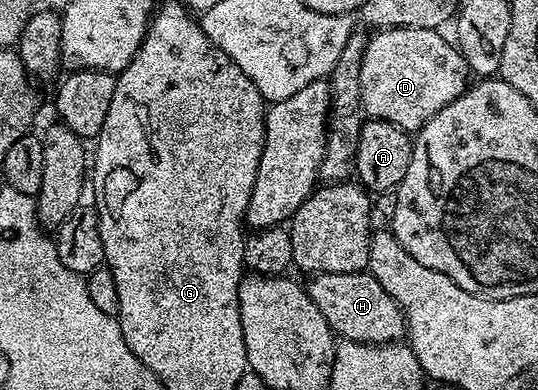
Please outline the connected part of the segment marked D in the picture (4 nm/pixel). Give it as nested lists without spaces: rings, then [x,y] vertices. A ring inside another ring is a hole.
[[[386,28],[374,31],[369,36],[361,67],[361,107],[366,117],[391,122],[413,134],[431,118],[435,118],[443,106],[455,102],[455,98],[465,93],[471,73],[465,67],[461,53],[450,41],[448,44],[441,34],[435,28]]]

